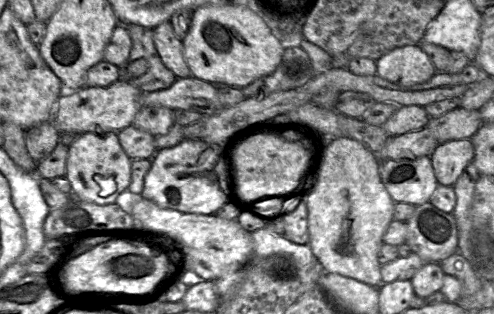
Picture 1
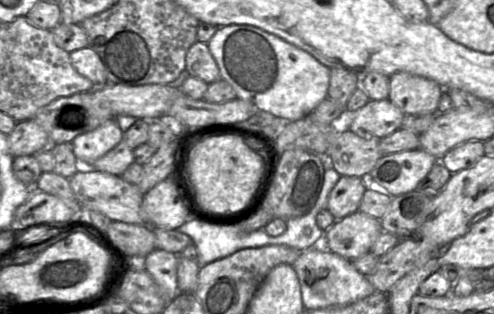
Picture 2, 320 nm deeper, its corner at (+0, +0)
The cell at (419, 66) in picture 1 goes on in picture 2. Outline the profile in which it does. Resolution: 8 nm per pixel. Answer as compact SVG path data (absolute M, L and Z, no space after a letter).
M395 72L388 77L388 80L388 99L405 115L437 114L443 89L440 84L408 72Z

